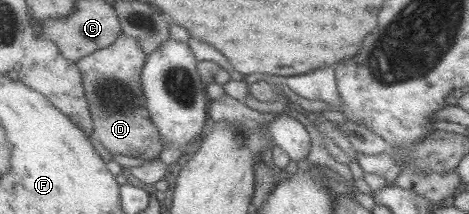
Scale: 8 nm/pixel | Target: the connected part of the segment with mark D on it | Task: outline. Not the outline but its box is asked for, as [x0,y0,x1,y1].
[77,33,162,161]

